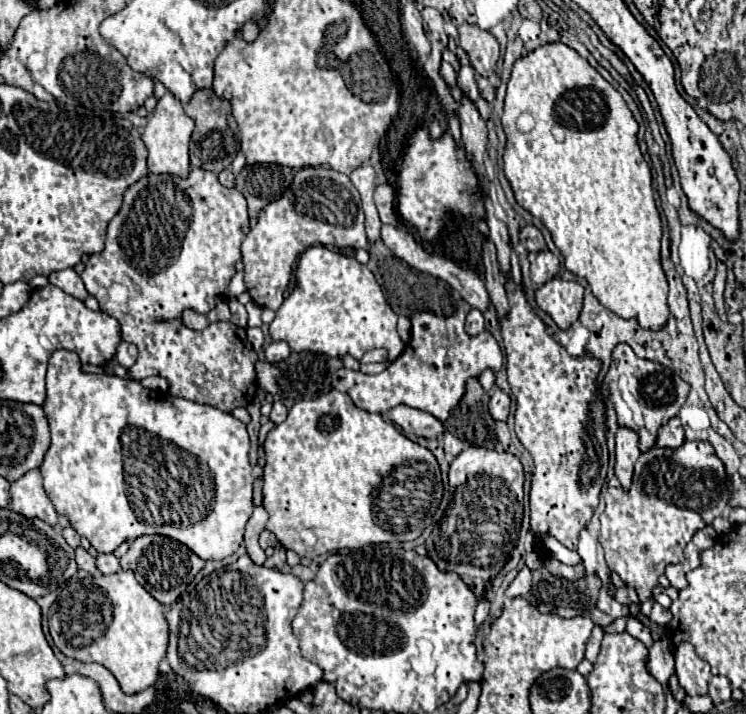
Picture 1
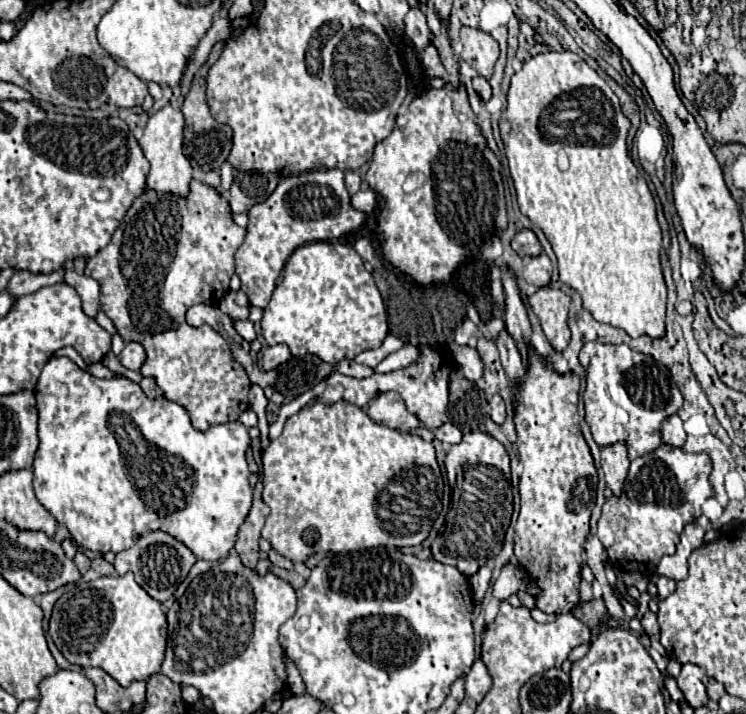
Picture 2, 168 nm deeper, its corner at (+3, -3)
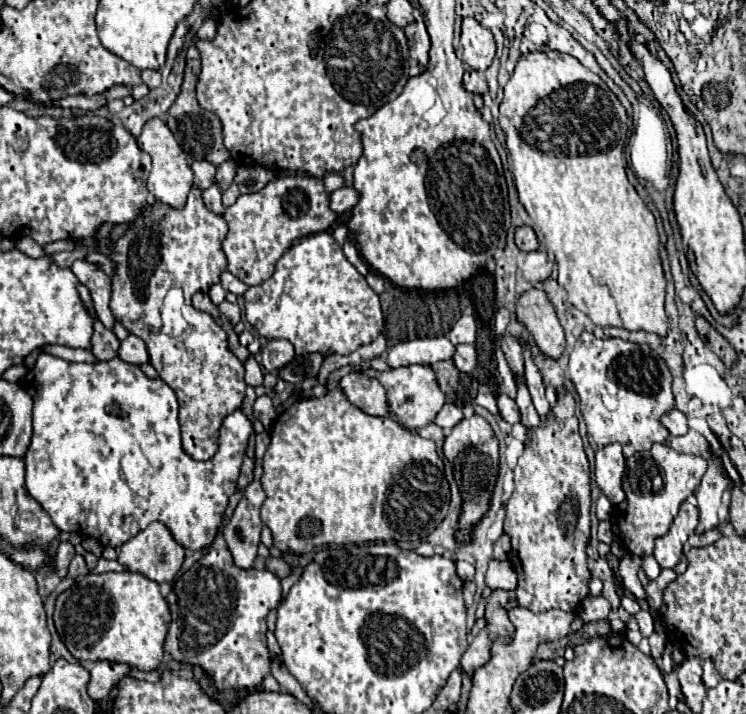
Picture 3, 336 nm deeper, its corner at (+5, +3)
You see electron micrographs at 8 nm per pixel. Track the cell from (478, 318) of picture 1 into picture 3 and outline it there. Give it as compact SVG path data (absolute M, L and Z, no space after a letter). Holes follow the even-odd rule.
M464 314L456 324L454 328L450 330L448 338L450 342L456 346L456 344L475 344L477 336L477 324L474 315Z

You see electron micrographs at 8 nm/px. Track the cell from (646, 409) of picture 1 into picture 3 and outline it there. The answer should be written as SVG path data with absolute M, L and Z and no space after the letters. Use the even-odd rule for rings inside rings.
M584 332L570 352L570 364L566 376L574 382L574 388L582 400L582 416L588 426L588 442L594 450L604 448L610 442L620 442L624 456L632 456L634 452L650 450L656 442L666 442L668 430L662 426L662 414L674 408L672 394L672 374L666 362L650 350L646 344L624 342L620 338L596 338L592 332Z

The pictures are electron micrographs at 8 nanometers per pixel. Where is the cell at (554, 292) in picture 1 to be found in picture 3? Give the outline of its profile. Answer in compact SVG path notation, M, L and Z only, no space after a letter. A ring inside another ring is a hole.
M532 288L518 298L516 304L518 320L530 330L536 346L550 358L560 358L566 348L564 330L556 316L548 294L544 290Z

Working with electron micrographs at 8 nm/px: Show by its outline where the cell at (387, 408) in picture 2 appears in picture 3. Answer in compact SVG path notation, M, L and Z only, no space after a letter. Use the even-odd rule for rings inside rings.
M350 372L340 380L340 388L348 400L370 416L390 416L390 404L382 384L362 372Z

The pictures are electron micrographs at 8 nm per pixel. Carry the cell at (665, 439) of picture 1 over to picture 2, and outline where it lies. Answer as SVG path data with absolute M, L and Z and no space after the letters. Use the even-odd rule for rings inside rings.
M674 414L662 422L662 442L670 444L670 446L684 446L686 432L682 428L682 420L678 414Z

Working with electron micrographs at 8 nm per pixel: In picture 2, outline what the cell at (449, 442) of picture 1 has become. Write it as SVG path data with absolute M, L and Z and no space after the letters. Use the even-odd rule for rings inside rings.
M444 422L438 430L436 430L436 438L442 442L442 444L446 444L446 446L450 446L450 444L456 444L456 442L460 442L460 438L462 438L462 432L452 424L452 422Z

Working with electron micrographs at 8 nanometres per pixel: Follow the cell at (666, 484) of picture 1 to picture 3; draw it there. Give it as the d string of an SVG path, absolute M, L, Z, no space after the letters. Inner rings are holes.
M654 444L650 452L636 452L626 460L626 474L622 482L622 490L626 492L626 506L622 514L616 514L616 524L620 528L620 542L628 554L640 558L652 554L654 540L670 530L680 504L698 490L706 468L708 462L702 456L674 452L674 448L668 444Z

